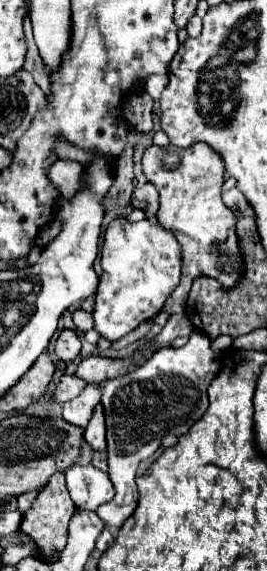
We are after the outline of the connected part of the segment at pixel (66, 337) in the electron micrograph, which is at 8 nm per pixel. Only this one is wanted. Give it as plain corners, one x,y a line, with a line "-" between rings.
64,329
56,339
56,355
62,361
74,361
82,351
80,335
72,329

